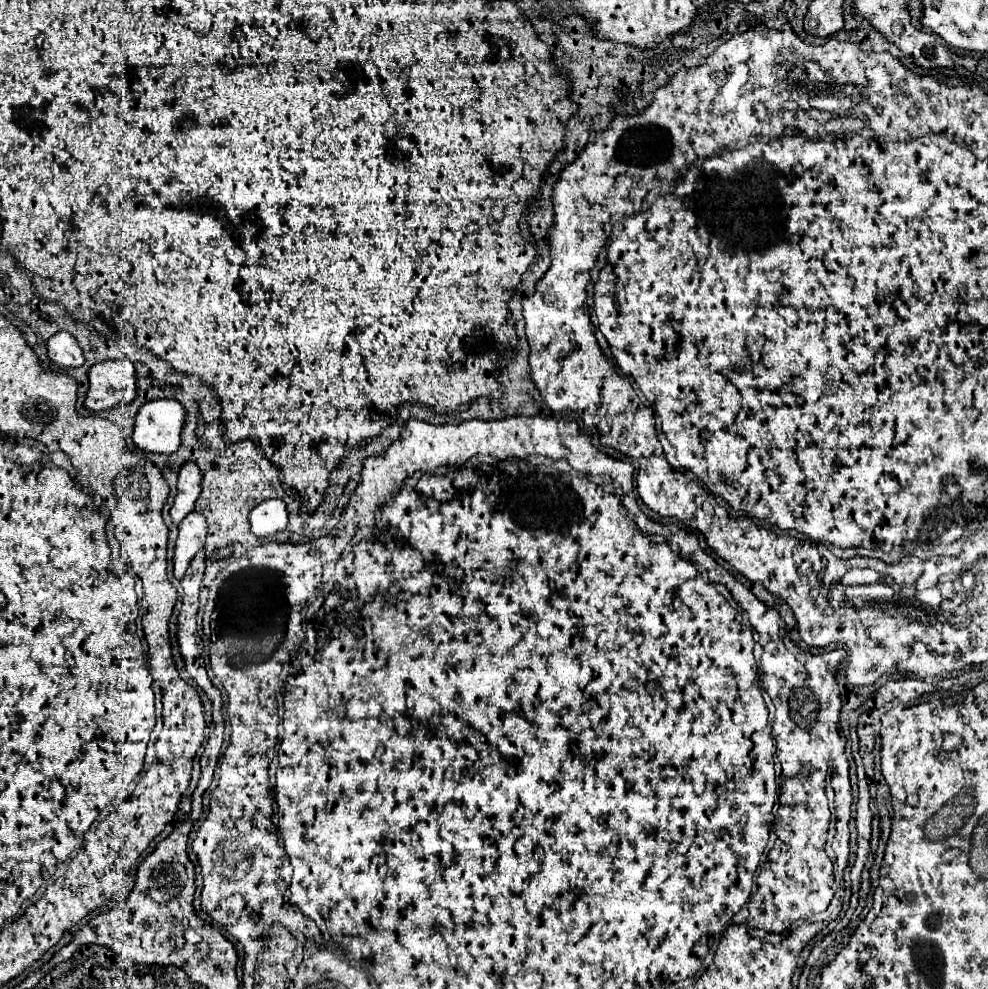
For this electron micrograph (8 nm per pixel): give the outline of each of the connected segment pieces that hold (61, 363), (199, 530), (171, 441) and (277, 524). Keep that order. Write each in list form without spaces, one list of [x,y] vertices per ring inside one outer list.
[[[58,331],[48,341],[48,357],[60,369],[76,369],[84,365],[84,355],[78,341],[68,331]]]
[[[192,511],[178,525],[178,541],[174,549],[174,577],[182,579],[192,557],[204,547],[204,539],[208,533],[208,525],[202,513]]]
[[[156,399],[140,407],[134,423],[134,443],[144,453],[170,455],[182,445],[186,411],[176,399]]]
[[[266,499],[250,511],[250,529],[256,537],[272,537],[288,525],[288,511],[282,499]]]

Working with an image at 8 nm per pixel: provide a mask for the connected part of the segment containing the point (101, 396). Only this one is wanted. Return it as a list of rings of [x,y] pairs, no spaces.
[[[128,359],[96,363],[90,369],[90,389],[84,407],[104,411],[136,399],[136,369]]]

